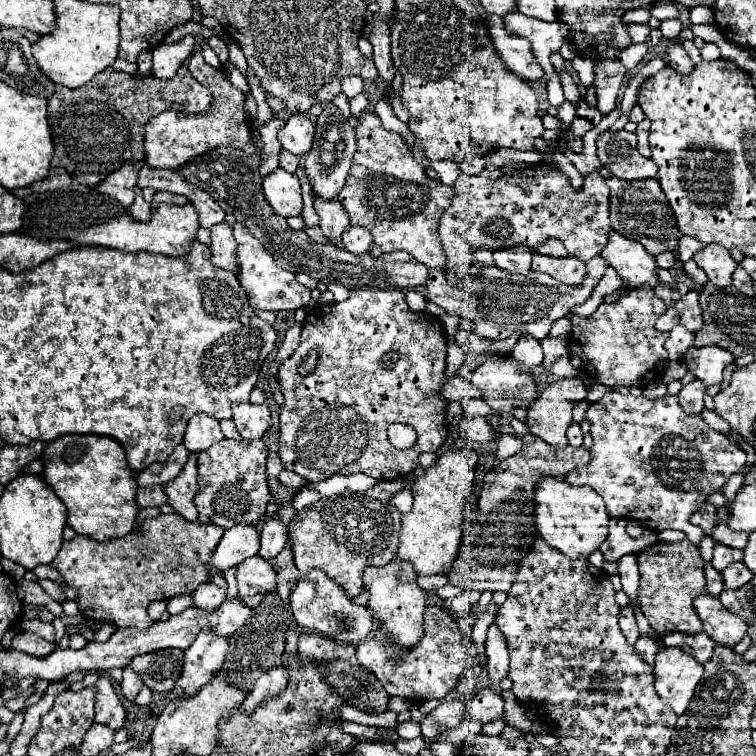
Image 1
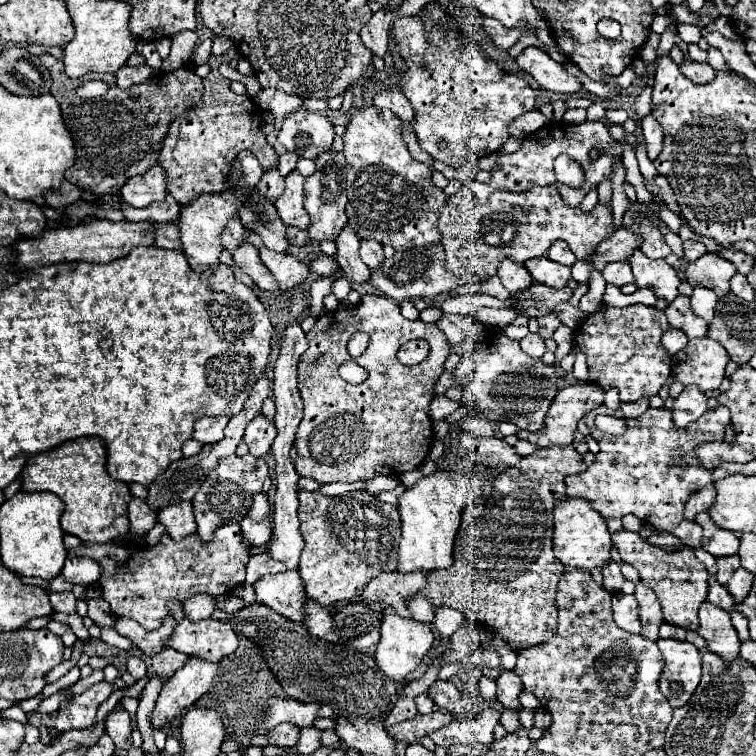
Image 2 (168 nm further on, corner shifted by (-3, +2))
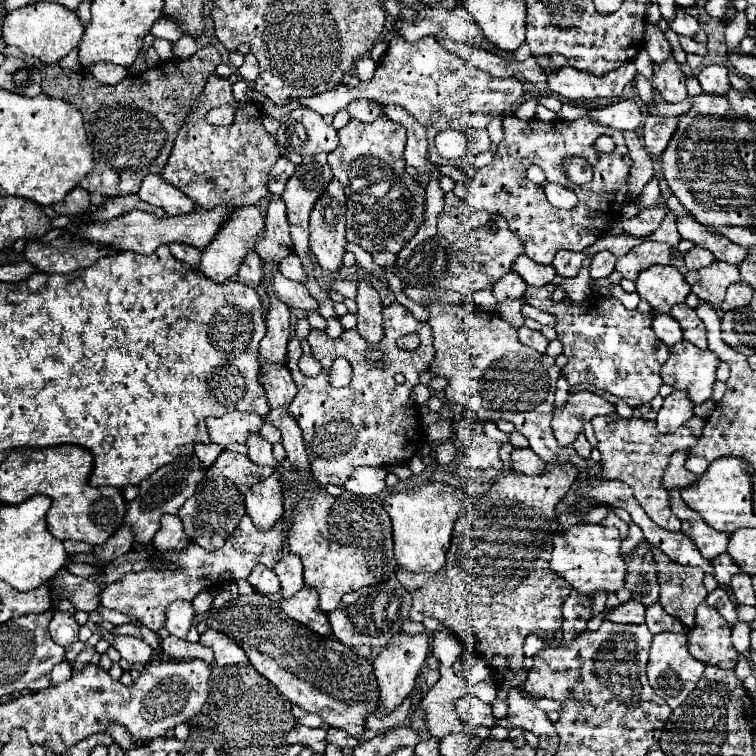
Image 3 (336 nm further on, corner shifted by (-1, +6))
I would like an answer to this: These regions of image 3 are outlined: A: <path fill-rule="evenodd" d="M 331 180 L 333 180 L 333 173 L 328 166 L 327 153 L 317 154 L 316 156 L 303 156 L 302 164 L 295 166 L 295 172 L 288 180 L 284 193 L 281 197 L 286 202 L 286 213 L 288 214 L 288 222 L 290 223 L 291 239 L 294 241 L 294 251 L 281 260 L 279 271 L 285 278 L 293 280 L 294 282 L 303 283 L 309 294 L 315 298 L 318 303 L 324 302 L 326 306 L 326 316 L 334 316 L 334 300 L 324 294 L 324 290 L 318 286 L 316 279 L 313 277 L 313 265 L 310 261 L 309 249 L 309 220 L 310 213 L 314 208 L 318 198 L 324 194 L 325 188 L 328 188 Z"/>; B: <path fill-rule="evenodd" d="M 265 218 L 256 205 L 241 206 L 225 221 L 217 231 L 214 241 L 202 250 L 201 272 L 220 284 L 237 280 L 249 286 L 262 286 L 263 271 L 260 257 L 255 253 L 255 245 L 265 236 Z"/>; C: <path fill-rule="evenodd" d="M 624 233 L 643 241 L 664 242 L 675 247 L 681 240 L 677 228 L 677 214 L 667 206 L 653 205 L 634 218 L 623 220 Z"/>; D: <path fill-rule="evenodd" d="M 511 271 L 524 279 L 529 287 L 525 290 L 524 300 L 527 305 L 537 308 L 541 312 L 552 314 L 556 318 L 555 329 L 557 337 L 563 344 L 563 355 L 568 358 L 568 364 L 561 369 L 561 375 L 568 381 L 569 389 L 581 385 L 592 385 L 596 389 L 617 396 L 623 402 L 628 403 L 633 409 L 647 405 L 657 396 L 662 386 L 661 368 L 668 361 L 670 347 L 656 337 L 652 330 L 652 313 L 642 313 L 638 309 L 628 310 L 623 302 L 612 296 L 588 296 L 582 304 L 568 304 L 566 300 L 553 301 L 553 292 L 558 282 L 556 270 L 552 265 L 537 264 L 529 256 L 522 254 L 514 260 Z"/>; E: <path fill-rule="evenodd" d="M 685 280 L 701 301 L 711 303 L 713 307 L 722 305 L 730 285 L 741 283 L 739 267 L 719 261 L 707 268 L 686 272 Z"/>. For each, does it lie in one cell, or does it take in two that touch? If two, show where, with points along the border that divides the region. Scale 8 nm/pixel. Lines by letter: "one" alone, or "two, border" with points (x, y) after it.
A: two, border (293, 252), (301, 261), (308, 275), (304, 283)
B: two, border (254, 251), (244, 259), (238, 268), (236, 279)
C: two, border (668, 210), (656, 229), (646, 234), (642, 239)
D: two, border (557, 279), (555, 278), (539, 287), (529, 287)
E: one

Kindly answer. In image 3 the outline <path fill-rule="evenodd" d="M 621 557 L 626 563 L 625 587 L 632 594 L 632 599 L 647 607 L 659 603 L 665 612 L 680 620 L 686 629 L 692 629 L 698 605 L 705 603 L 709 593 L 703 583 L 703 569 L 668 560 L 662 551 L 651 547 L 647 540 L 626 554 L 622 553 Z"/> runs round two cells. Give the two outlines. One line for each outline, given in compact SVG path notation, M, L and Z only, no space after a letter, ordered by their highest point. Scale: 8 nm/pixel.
M644 540L621 557L626 563L625 587L632 599L647 607L659 603L660 584L650 543Z
M651 547L651 551L653 552L653 560L657 565L660 584L659 604L661 604L665 612L680 620L686 629L692 629L693 625L695 625L695 613L698 605L705 603L709 593L703 583L705 576L703 569L672 562L658 548Z

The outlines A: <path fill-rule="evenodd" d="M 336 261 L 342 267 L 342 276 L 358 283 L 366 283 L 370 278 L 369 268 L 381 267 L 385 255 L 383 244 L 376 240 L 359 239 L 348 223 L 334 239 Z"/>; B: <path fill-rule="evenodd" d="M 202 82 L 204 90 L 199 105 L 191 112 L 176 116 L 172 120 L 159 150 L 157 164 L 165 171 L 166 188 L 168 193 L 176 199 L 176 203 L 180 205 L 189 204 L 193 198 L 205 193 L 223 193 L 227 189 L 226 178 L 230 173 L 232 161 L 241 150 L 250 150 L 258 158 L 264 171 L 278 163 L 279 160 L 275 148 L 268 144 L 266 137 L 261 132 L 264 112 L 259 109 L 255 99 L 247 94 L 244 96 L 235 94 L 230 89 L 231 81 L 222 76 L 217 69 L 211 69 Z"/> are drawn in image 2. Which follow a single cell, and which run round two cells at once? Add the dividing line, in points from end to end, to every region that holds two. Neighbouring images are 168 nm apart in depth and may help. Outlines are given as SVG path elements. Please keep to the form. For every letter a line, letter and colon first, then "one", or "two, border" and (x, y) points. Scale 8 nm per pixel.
A: two, border (360, 239), (358, 255), (369, 267)
B: one

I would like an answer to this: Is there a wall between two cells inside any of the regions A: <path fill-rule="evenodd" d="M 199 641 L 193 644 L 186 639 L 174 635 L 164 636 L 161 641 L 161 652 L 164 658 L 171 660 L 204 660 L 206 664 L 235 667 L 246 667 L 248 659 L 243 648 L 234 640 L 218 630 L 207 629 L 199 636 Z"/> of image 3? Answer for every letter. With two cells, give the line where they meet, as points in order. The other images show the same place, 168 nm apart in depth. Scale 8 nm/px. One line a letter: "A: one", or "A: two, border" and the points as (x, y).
A: two, border (199, 642), (212, 649), (214, 663)

